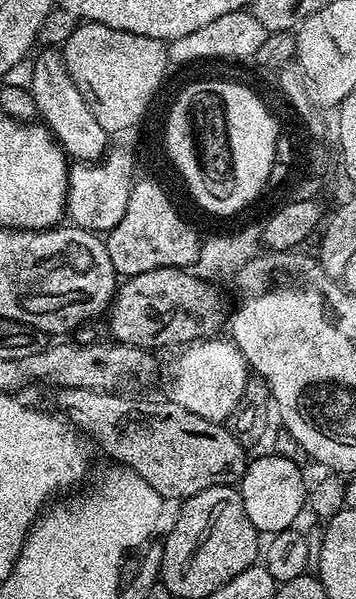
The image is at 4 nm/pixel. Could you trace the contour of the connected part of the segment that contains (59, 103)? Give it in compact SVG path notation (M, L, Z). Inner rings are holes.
M44 47L35 54L32 61L34 79L32 94L39 120L48 126L49 131L69 158L76 161L99 161L110 148L110 134L94 119L94 111L86 107L82 91L74 87L74 81L66 71L63 52L56 47Z

